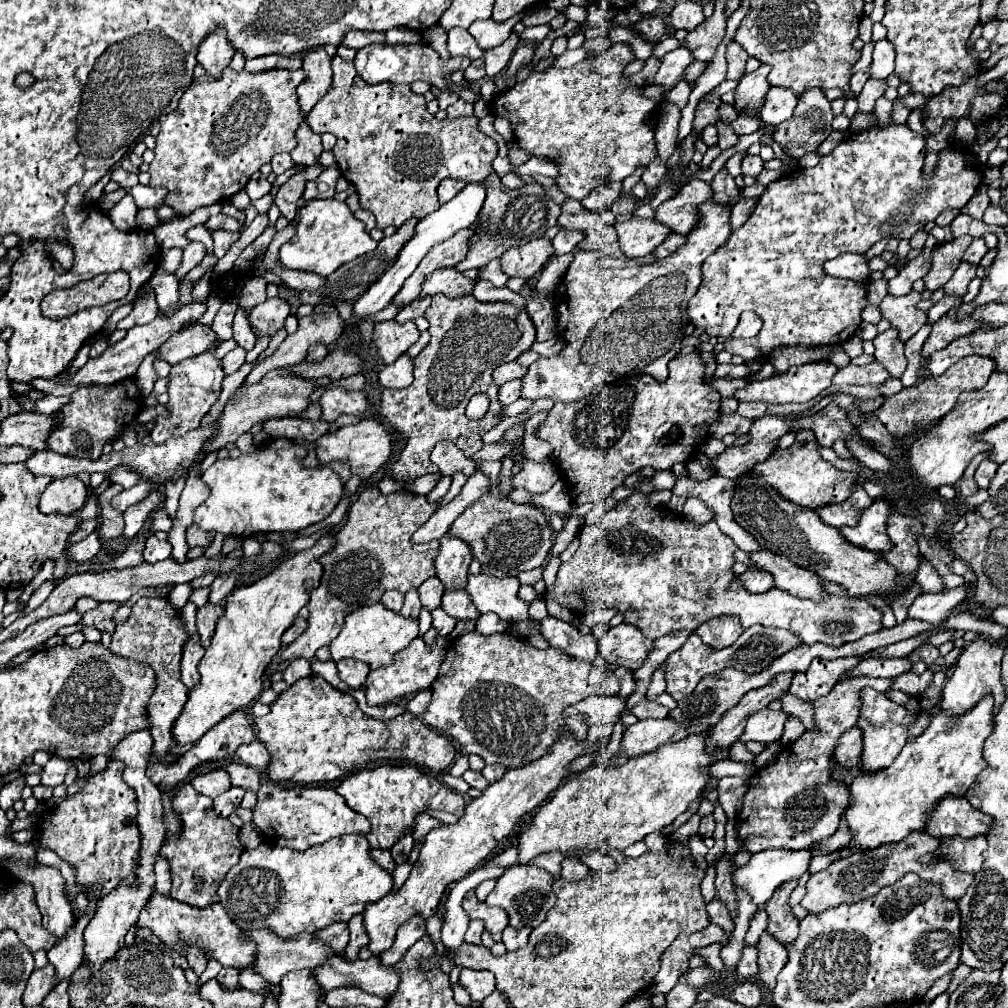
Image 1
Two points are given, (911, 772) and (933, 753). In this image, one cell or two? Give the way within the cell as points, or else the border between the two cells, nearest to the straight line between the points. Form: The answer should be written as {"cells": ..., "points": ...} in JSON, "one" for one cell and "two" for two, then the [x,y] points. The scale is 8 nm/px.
{"cells":"one","points":[[923,765]]}

